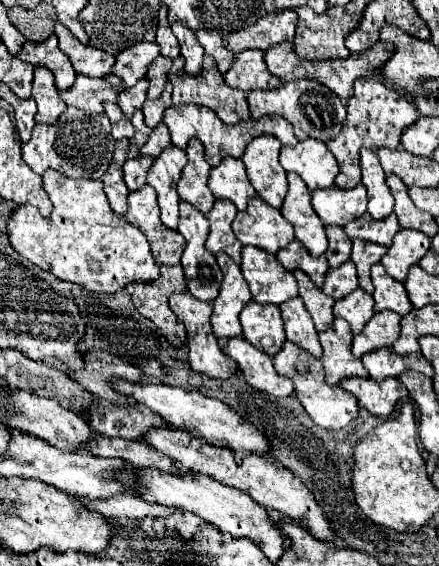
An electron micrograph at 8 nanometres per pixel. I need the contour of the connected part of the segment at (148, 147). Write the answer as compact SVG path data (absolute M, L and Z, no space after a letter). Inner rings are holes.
M160 122L160 126L156 126L150 134L150 140L140 148L140 154L146 154L146 156L152 156L152 158L158 158L162 150L166 150L168 146L172 144L170 140L170 132L168 132L168 126L164 122Z

